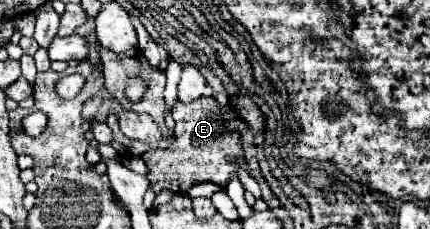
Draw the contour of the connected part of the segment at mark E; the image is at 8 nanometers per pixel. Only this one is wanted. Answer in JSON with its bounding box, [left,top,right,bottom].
[142,97,252,193]

